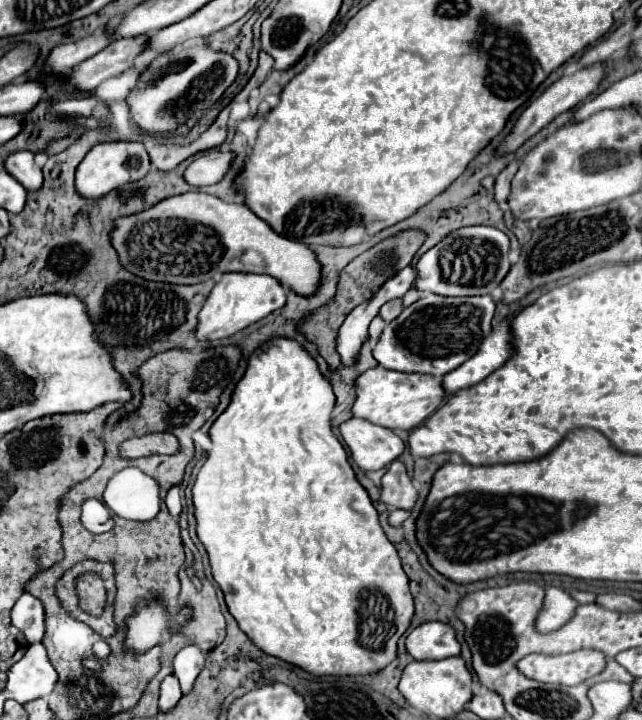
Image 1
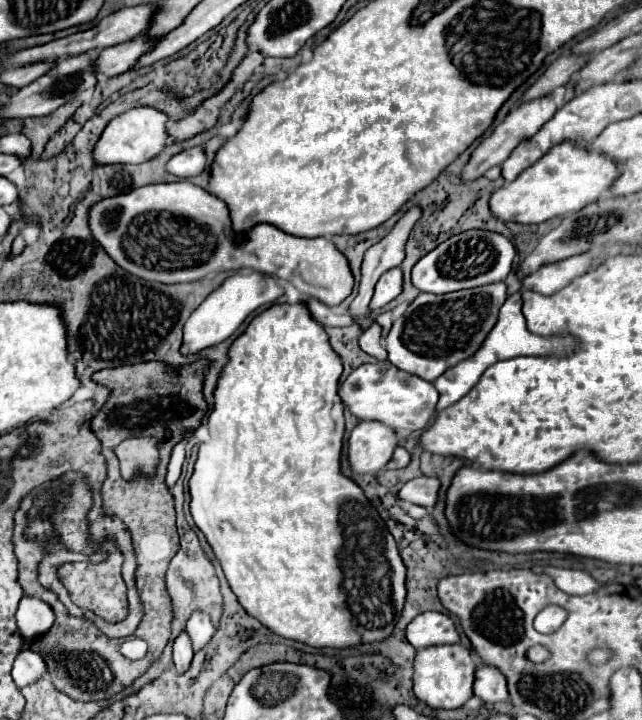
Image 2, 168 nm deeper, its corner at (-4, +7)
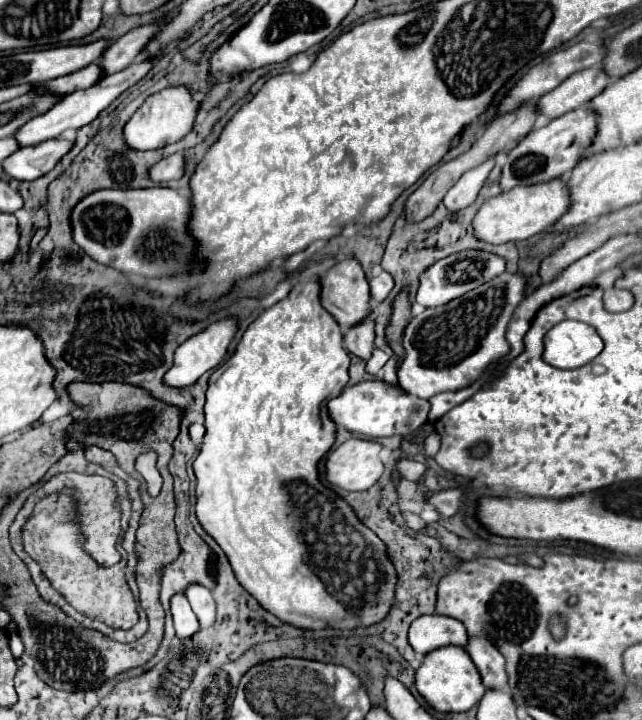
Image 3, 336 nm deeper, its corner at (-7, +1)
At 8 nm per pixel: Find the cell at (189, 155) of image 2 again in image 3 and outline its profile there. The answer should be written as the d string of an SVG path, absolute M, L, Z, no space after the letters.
M172 154L168 158L162 158L158 164L150 168L150 178L154 182L168 182L168 180L180 180L184 176L186 160L182 154Z

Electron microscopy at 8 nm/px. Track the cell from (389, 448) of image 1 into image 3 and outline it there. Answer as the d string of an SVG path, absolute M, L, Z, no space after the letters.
M350 438L350 440L346 440L344 444L340 444L336 450L332 450L328 454L328 462L326 462L328 482L338 486L338 488L354 490L354 492L368 490L370 486L374 486L378 482L378 478L384 472L384 464L380 460L382 448L384 448L382 444L378 444L374 440L366 440L366 438Z

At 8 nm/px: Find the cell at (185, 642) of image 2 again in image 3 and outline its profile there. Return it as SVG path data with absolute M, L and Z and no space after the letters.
M176 594L170 604L172 604L172 618L174 618L174 628L176 628L176 638L178 640L192 638L192 634L196 634L196 630L200 626L198 626L198 618L192 612L186 596Z

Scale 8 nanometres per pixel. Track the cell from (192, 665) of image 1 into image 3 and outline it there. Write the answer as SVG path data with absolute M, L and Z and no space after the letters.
M192 584L186 590L186 598L188 598L192 610L198 616L200 628L212 626L212 622L216 620L216 604L214 604L214 598L212 598L212 592L208 588L204 588L204 586Z

